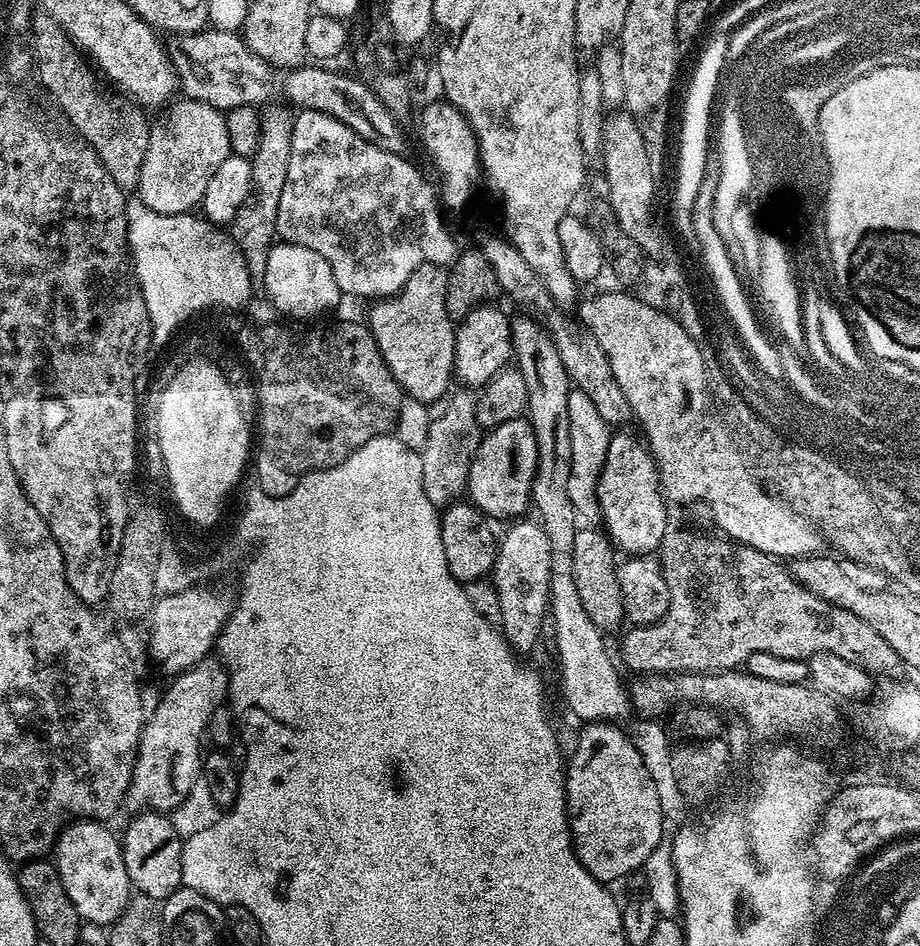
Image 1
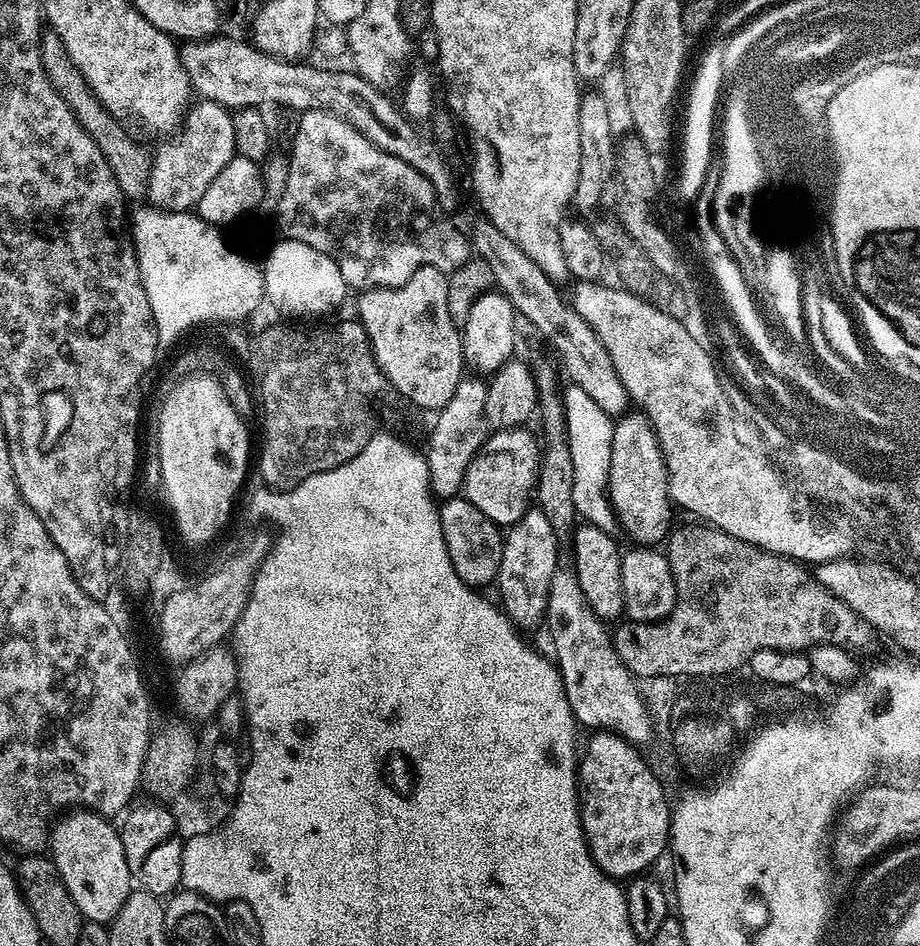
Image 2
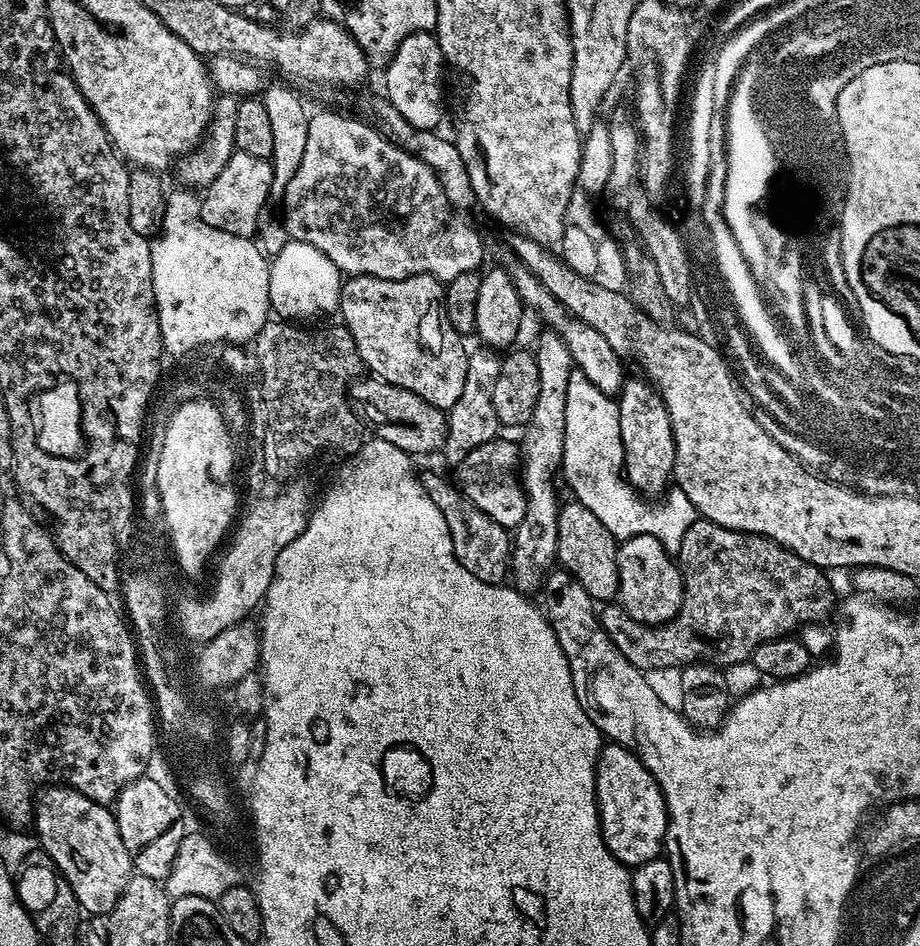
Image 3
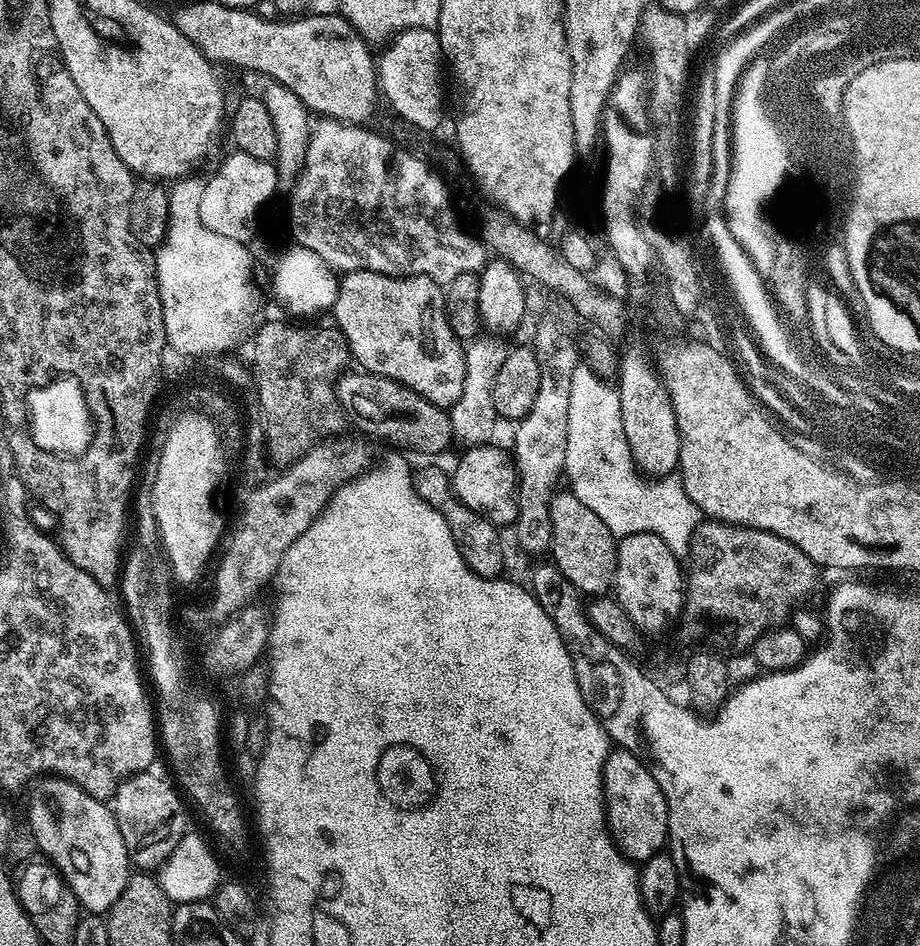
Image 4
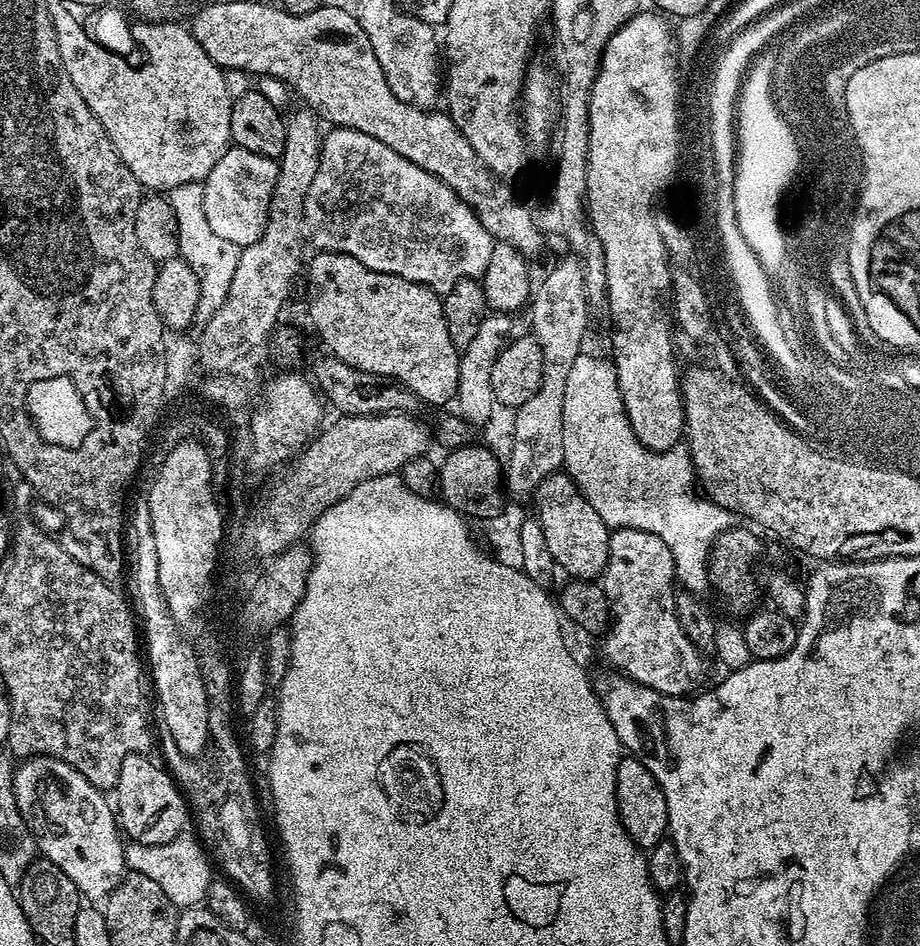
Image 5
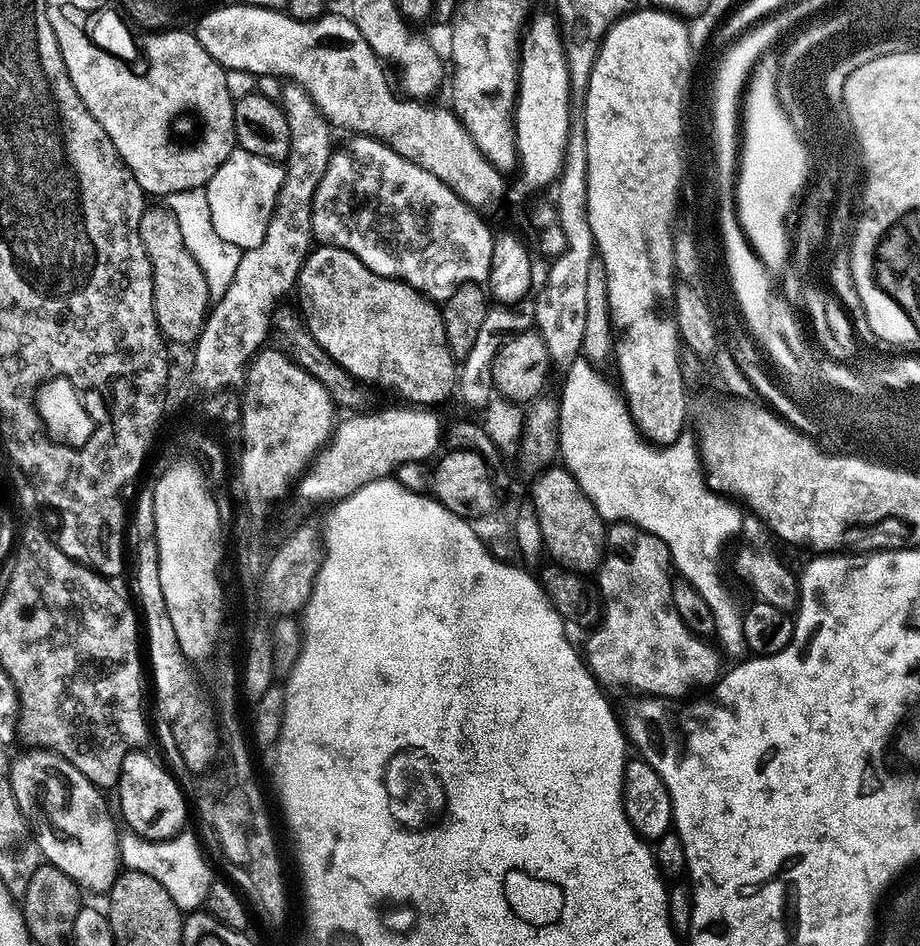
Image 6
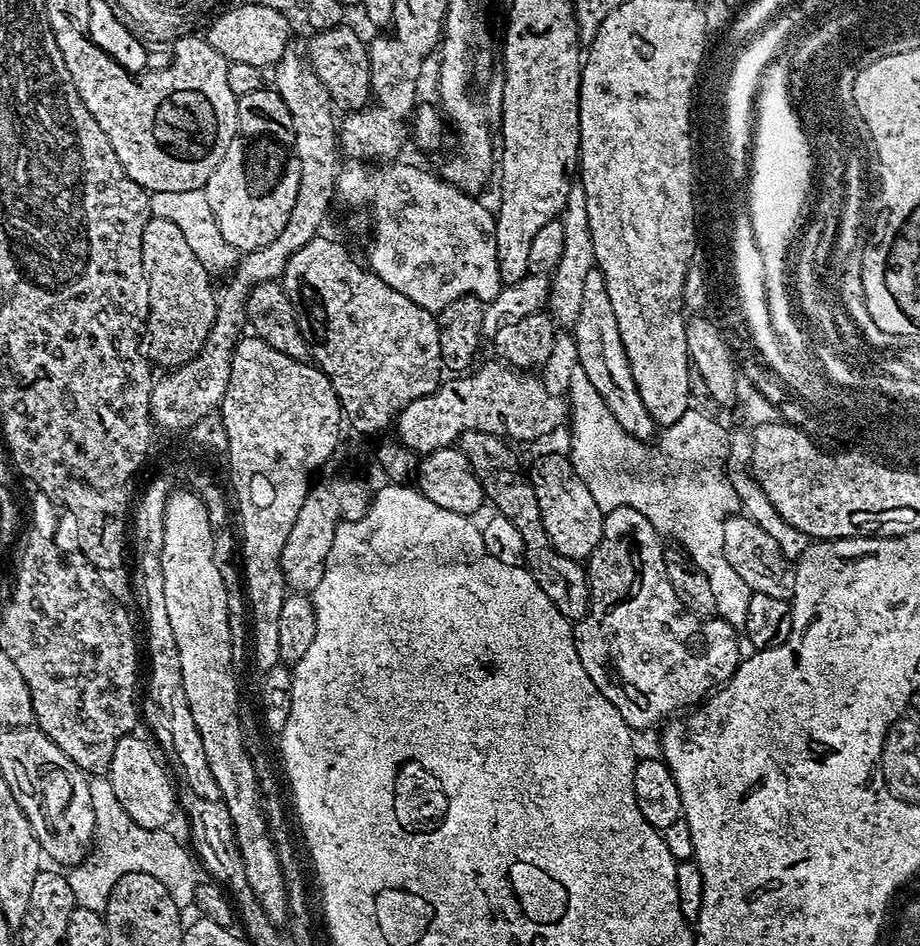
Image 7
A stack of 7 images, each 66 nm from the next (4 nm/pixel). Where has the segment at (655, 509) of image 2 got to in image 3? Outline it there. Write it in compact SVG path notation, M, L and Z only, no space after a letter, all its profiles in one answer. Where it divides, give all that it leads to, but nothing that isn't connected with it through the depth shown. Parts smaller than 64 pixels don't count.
M625 379L618 397L622 446L624 447L624 475L637 492L660 494L665 491L666 485L674 476L676 466L674 434L670 426L670 414L662 402L662 398L647 379L639 379Z

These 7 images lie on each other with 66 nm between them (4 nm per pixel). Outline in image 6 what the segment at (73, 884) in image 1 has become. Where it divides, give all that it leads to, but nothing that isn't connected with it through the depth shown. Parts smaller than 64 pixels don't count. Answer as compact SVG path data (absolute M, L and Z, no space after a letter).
M29 747L11 757L8 777L14 798L32 825L40 855L81 889L107 893L121 871L117 821L108 813L105 793L91 784L66 758L47 748Z

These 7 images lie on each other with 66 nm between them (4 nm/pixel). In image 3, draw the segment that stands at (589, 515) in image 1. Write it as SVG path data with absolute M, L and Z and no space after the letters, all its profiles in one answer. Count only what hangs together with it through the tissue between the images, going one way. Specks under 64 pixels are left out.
M573 370L570 374L570 386L566 386L566 430L564 431L564 463L562 476L568 479L572 487L571 495L586 510L593 514L610 530L610 534L617 542L629 540L638 534L650 534L662 542L669 554L679 553L682 538L686 538L686 530L698 519L698 513L690 498L682 494L682 490L675 486L669 487L663 493L661 504L651 504L651 499L645 498L628 483L624 475L624 447L622 446L622 430L620 429L620 406L613 397L602 394L586 374Z

